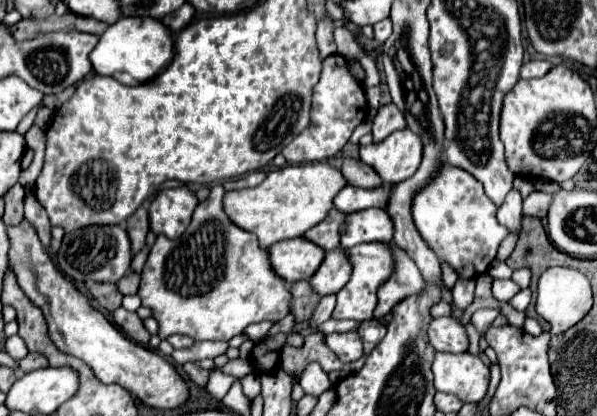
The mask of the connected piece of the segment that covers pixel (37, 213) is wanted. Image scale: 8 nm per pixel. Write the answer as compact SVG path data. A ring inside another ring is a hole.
M35 195L25 197L25 217L35 225L37 235L39 235L43 247L49 247L49 243L51 243L51 225L49 225L49 217L47 217L45 209L41 207L41 203L35 199Z

